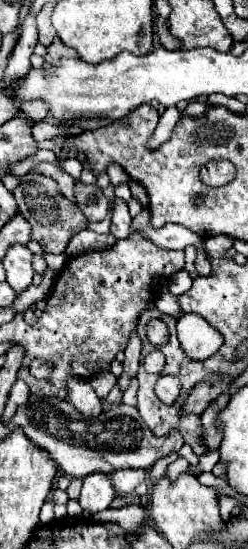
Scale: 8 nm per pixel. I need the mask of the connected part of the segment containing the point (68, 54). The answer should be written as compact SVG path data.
M55 38L47 50L49 50L49 54L45 56L47 62L57 62L61 58L79 58L79 54L73 48L67 48L59 38Z

